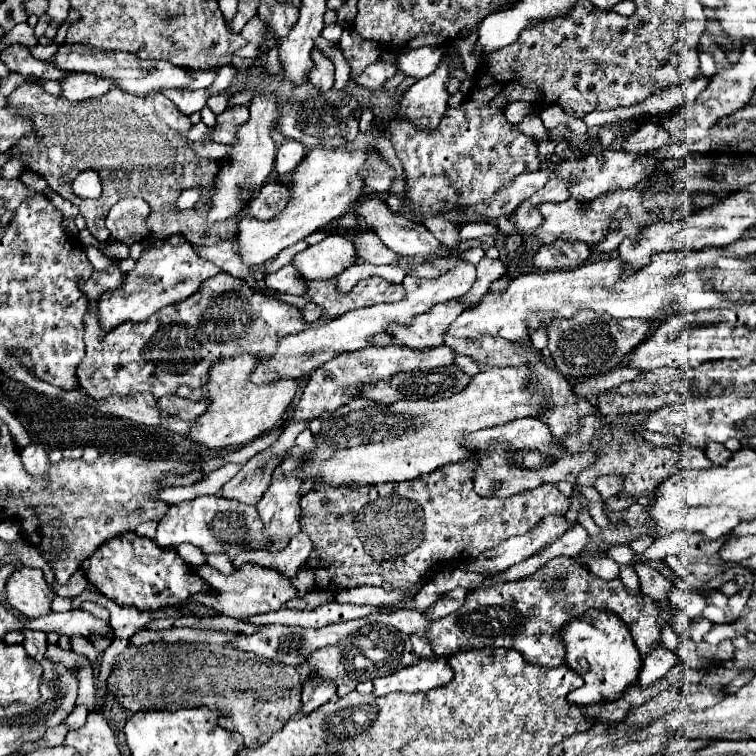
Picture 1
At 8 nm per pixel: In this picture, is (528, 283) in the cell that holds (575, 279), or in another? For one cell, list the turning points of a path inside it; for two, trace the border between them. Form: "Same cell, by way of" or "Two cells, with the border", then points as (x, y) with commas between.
Same cell, by way of (551, 281)

